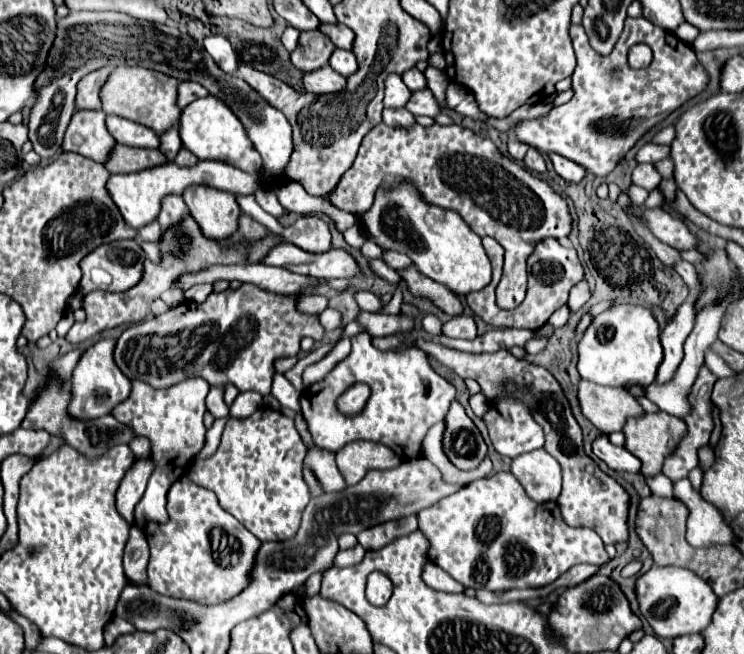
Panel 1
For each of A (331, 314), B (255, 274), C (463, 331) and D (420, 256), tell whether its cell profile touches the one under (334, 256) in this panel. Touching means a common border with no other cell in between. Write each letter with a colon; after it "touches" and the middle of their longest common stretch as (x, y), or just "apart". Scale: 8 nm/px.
A: apart
B: touches (293, 272)
C: apart
D: apart

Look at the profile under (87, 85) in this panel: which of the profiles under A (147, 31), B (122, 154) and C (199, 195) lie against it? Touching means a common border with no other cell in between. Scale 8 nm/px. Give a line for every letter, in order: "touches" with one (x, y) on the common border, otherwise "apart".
A: touches (83, 76)
B: apart
C: apart

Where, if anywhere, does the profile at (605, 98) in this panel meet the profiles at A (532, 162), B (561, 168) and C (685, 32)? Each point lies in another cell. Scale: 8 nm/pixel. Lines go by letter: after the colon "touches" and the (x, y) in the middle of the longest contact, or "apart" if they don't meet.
A: touches (536, 148)
B: touches (569, 160)
C: touches (679, 39)

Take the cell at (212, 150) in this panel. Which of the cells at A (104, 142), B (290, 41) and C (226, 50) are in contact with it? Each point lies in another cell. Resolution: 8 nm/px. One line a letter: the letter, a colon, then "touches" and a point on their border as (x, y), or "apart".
A: apart
B: apart
C: apart

